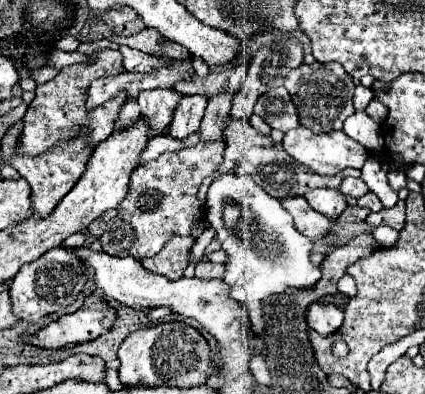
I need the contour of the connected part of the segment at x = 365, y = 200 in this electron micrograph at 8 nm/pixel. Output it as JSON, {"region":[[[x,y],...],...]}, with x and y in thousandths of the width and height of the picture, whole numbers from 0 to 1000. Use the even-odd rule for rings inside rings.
{"region":[[[861,487],[861,497],[847,497],[847,503],[838,508],[838,518],[861,523],[861,528],[871,528],[875,538],[899,533],[899,513],[894,513],[894,503],[889,503],[880,487]]]}

